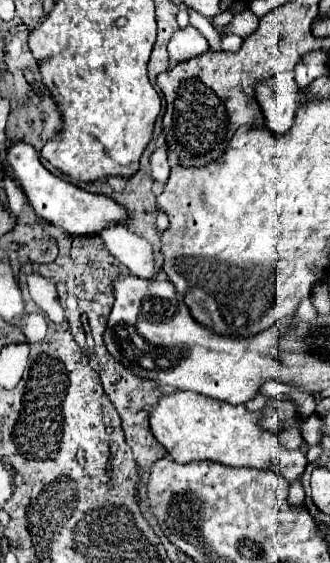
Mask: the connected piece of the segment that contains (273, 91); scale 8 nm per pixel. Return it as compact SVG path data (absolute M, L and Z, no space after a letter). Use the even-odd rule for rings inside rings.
M292 72L272 76L256 88L256 100L266 116L266 124L272 134L284 136L292 128L298 110L298 98L300 88Z

